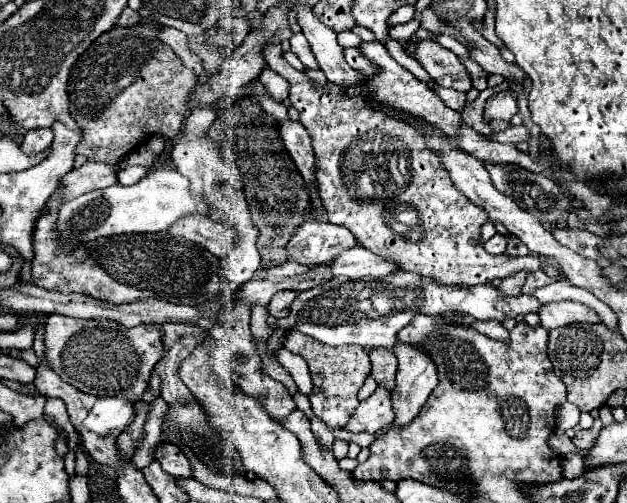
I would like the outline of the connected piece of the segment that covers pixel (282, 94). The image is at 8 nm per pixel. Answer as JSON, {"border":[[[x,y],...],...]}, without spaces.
{"border":[[[263,68],[259,80],[261,80],[261,84],[265,86],[267,94],[269,94],[275,102],[283,102],[283,100],[287,98],[287,88],[289,88],[289,86],[285,86],[285,80],[283,80],[279,74],[275,74],[271,68]]]}

